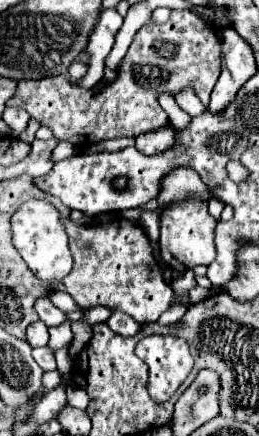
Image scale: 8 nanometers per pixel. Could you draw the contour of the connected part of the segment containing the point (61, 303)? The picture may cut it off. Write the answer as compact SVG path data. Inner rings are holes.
M51 292L49 294L49 298L51 298L51 302L60 310L65 313L69 313L71 311L80 310L84 311L85 309L80 308L73 300L73 298L69 294L65 294L65 292Z

